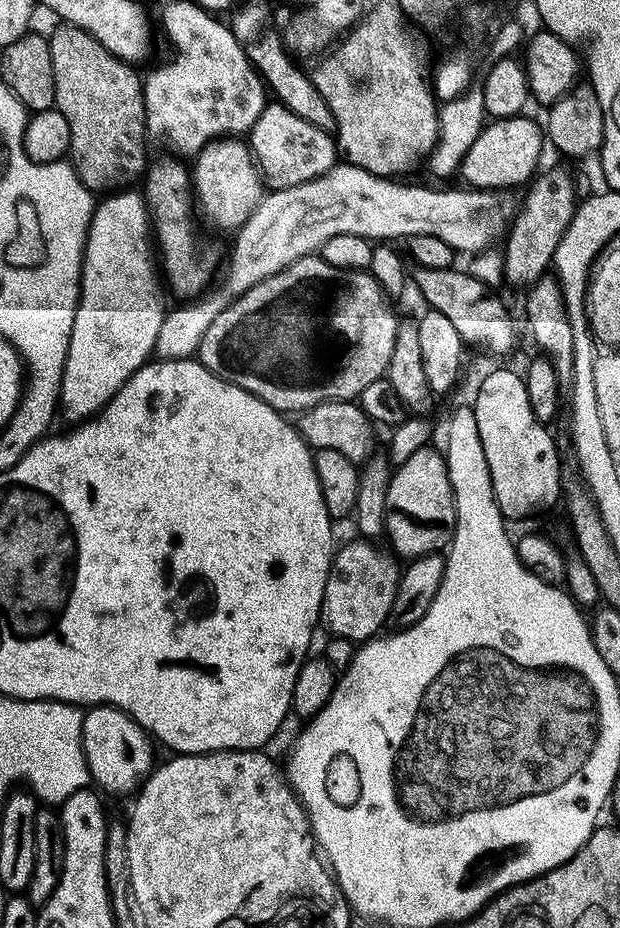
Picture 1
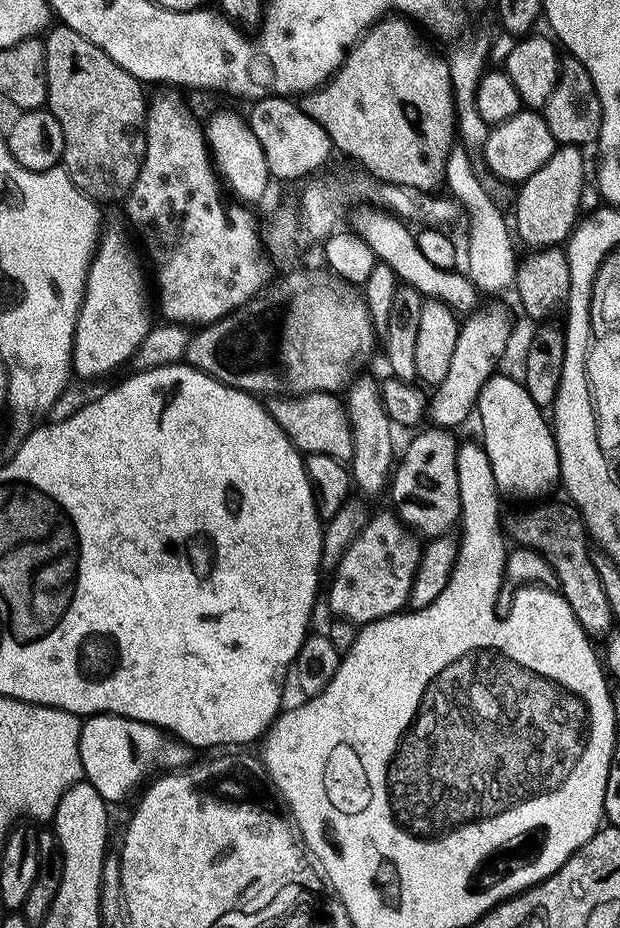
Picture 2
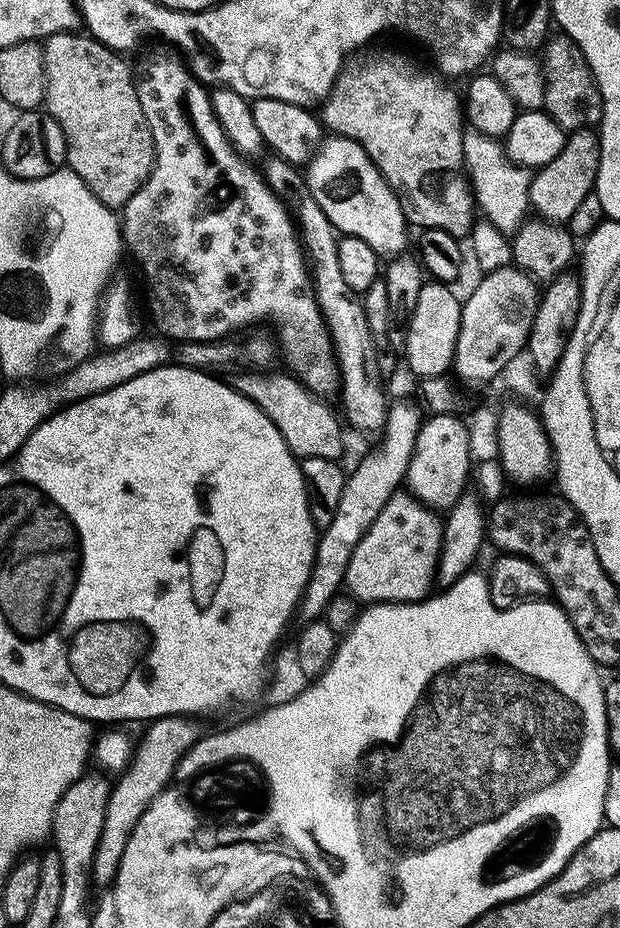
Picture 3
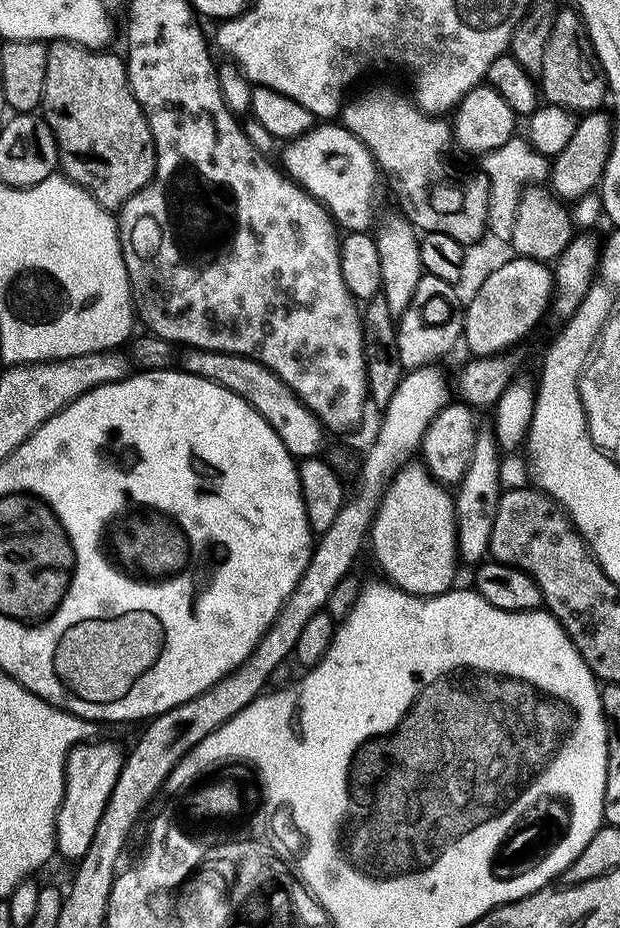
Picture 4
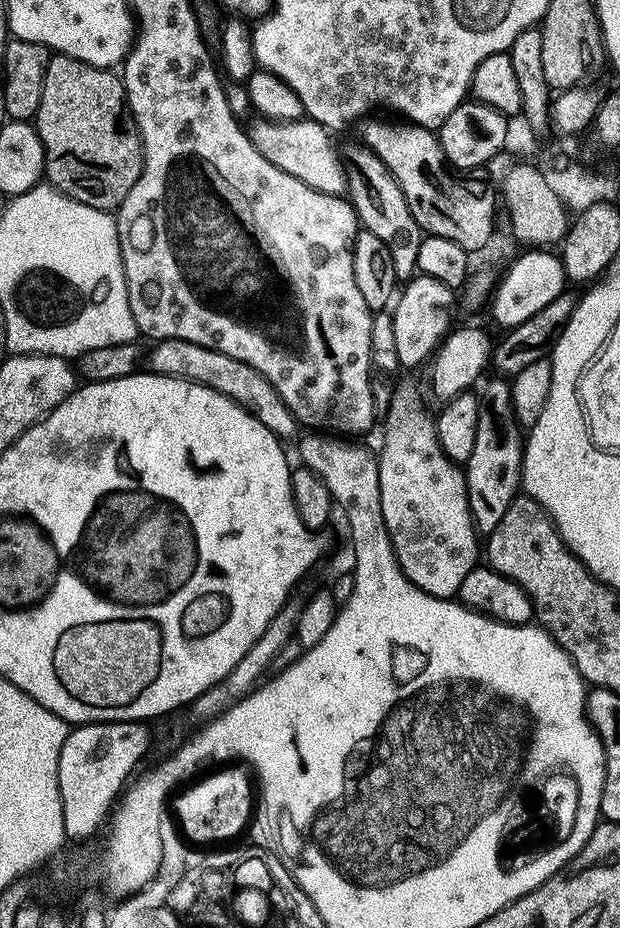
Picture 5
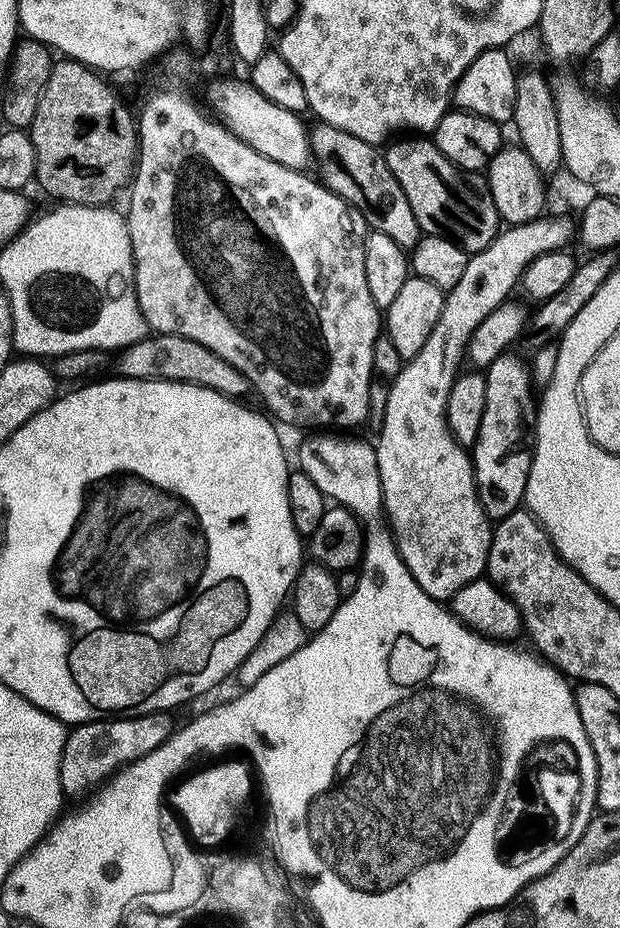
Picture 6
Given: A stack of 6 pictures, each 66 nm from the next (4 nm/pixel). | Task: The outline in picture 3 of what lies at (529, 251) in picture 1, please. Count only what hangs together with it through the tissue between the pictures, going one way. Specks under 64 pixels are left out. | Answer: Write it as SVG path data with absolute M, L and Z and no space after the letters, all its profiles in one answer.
M580 129L567 135L565 146L558 156L541 167L532 178L529 198L531 209L549 223L566 224L595 187L600 161L599 135L593 129Z

